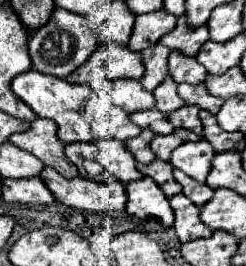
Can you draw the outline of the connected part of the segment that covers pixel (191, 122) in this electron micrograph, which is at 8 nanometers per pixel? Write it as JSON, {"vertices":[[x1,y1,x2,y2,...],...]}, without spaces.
{"vertices":[[182,106,182,108,178,108,176,112,172,112,170,116,168,116,168,120,170,120,170,124,174,126,174,128,186,128,186,130,192,130,192,132,196,132,198,136,202,136,202,122,200,122,200,118,198,118,198,112,200,112,200,108,198,106]]}

